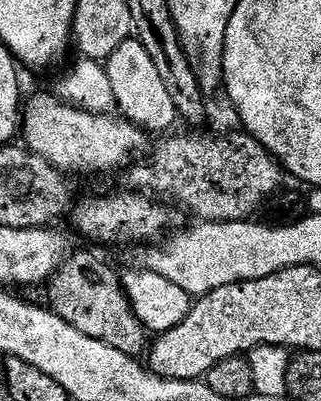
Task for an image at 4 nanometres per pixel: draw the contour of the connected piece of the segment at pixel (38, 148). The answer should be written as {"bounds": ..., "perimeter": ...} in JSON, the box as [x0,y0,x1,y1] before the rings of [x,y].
{"bounds":[22,93,149,174],"perimeter":[[[40,93],[29,101],[27,98],[22,109],[22,141],[24,137],[23,144],[27,148],[57,169],[69,174],[79,169],[123,170],[133,158],[149,148],[149,134],[131,121],[116,115],[75,109],[73,105],[67,105],[59,97],[48,93]]]}

